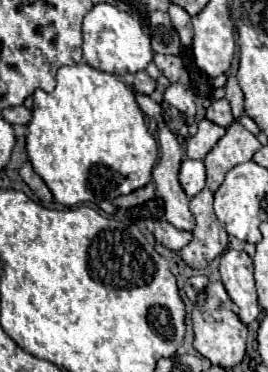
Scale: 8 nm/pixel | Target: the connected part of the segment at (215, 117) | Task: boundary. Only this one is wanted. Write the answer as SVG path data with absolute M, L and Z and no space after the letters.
M220 99L220 101L212 101L212 105L206 109L206 119L220 125L220 127L228 127L234 117L232 117L232 109L230 109L230 103L226 99Z

